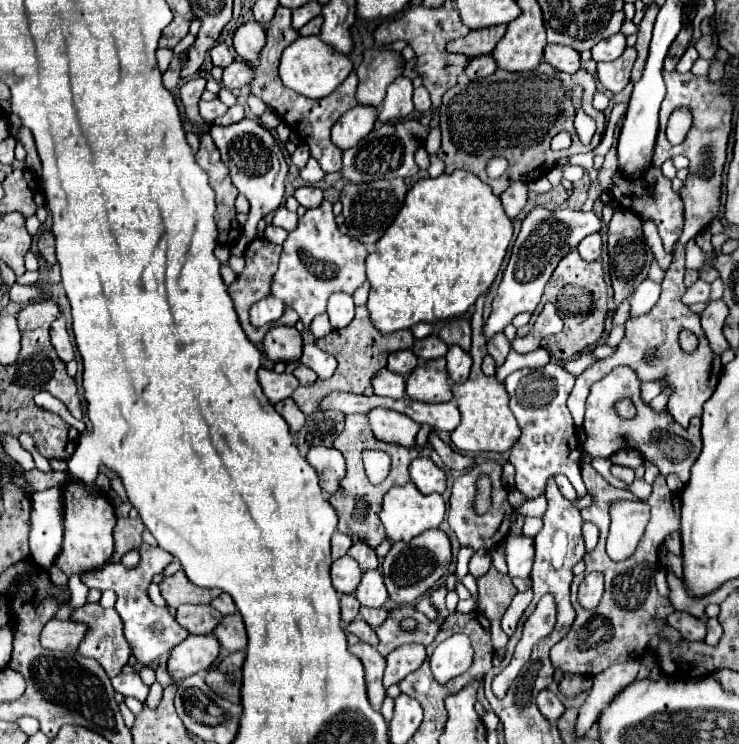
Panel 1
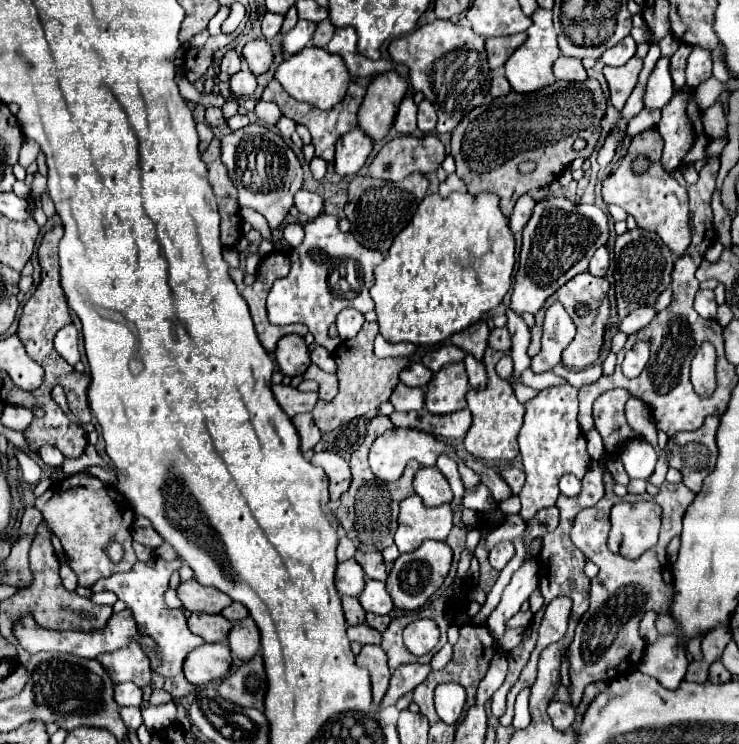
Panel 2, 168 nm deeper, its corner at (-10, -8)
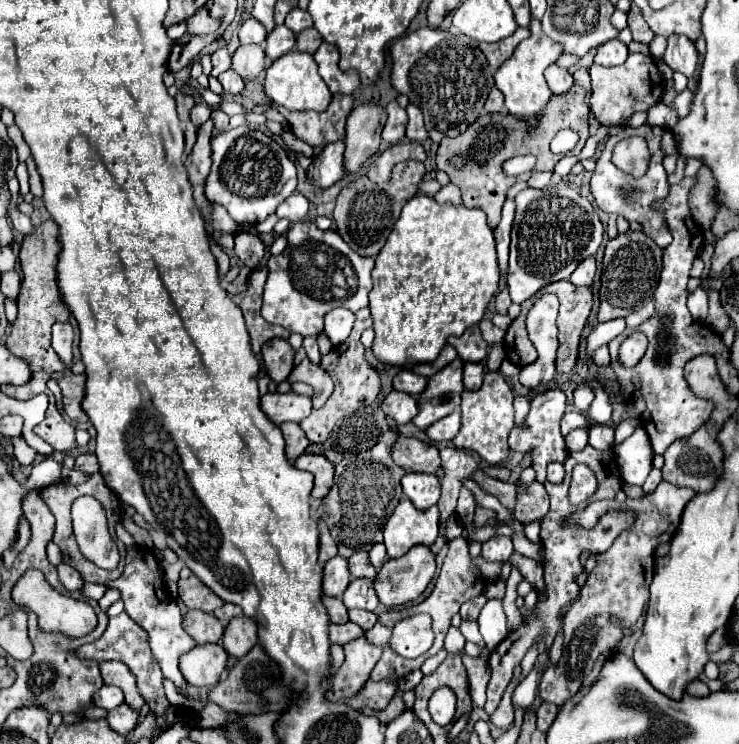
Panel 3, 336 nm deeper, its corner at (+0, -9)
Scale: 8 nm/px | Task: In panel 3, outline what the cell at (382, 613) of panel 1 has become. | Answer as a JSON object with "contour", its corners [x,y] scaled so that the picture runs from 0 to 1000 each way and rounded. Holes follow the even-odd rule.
{"contour":[[[474,820],[471,825],[474,825],[474,833],[479,839],[484,839],[493,849],[501,847],[509,839],[509,833],[512,833],[512,828],[506,823],[498,823],[498,820]]]}

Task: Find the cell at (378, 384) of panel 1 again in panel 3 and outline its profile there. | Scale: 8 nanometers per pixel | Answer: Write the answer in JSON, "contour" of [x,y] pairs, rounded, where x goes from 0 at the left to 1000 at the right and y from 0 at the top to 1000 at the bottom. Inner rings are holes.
{"contour":[[[530,524],[517,538],[517,551],[520,551],[522,559],[530,559],[539,570],[549,570],[566,556],[566,543],[563,543],[560,532],[549,530],[549,527]]]}

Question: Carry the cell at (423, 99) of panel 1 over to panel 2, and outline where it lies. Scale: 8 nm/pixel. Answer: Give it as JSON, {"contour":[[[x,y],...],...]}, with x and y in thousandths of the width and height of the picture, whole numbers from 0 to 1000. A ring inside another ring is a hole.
{"contour":[[[576,133],[566,141],[566,173],[579,181],[590,171],[590,147]]]}

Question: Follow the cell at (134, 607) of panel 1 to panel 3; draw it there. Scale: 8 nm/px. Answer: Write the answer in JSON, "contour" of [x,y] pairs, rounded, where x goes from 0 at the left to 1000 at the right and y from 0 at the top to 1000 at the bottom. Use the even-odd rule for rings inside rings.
{"contour":[[[176,742],[171,747],[171,763],[165,769],[165,774],[160,780],[143,782],[143,790],[157,790],[162,793],[162,801],[171,812],[171,825],[200,849],[203,855],[203,871],[206,879],[211,882],[222,911],[233,914],[238,919],[238,925],[252,925],[252,914],[246,911],[244,901],[241,901],[241,884],[260,874],[265,868],[265,863],[249,849],[246,844],[246,823],[241,817],[241,812],[235,812],[233,806],[227,806],[227,801],[222,801],[219,793],[219,772],[214,763],[214,753],[206,742]]]}

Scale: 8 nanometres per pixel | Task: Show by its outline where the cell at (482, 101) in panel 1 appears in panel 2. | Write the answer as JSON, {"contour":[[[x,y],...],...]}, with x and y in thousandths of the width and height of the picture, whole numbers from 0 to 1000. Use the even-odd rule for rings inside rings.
{"contour":[[[806,106],[790,112],[752,109],[747,117],[725,122],[725,128],[698,128],[693,122],[682,133],[666,133],[636,149],[628,165],[612,176],[609,208],[617,216],[617,235],[628,241],[639,262],[650,257],[674,262],[679,286],[690,292],[704,262],[723,251],[742,251],[779,211],[798,211],[812,184],[817,149],[820,133]],[[782,184],[793,190],[788,203],[774,200]],[[714,214],[725,216],[725,230],[706,235],[701,219]]]}

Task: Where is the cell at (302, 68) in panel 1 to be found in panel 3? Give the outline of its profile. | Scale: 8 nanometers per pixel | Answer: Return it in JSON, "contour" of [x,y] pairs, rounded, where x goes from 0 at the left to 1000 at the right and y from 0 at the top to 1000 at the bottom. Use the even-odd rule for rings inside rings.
{"contour":[[[392,67],[390,73],[368,83],[368,89],[360,94],[357,124],[365,134],[371,134],[376,142],[384,142],[390,148],[438,151],[449,134],[449,124],[441,118],[441,110],[430,99],[430,86],[425,86],[422,73],[403,67]]]}

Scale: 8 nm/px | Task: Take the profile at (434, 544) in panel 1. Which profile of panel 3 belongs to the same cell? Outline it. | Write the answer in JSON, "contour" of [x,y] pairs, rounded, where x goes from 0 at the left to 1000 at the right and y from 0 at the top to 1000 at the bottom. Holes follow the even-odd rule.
{"contour":[[[560,734],[544,750],[525,753],[506,777],[514,809],[525,817],[563,806],[587,777],[590,755],[579,734]]]}

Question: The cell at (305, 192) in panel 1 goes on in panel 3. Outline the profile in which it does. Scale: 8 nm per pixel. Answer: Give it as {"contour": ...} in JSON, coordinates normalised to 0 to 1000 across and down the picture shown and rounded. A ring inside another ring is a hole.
{"contour":[[[403,258],[392,261],[373,282],[376,293],[390,293],[392,298],[406,298],[414,290],[414,285],[417,285],[417,269]]]}

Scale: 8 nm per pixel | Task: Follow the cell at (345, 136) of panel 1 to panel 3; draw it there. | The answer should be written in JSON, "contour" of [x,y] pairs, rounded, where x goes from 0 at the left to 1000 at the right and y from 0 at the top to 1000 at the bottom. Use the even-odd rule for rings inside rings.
{"contour":[[[465,188],[441,194],[417,226],[417,239],[425,250],[447,253],[465,237]]]}

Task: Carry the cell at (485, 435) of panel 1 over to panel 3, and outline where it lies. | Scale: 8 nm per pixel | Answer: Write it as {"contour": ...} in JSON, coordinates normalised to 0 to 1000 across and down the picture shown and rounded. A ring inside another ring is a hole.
{"contour":[[[658,500],[652,522],[644,527],[628,524],[622,548],[624,575],[617,586],[617,602],[644,608],[652,618],[660,624],[674,624],[687,616],[690,602],[687,602],[687,583],[696,575],[696,546],[693,546],[696,530],[690,516],[677,500]]]}

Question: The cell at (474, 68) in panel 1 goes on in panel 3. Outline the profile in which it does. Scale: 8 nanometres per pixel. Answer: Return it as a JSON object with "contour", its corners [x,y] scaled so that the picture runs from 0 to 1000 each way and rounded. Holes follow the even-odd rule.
{"contour":[[[671,116],[663,121],[655,145],[658,145],[658,151],[685,151],[685,145],[682,145],[682,134],[679,134],[679,124],[674,124]]]}

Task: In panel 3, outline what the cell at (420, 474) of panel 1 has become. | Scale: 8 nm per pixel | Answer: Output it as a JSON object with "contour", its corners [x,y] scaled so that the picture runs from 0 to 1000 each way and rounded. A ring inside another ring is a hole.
{"contour":[[[552,634],[544,642],[544,656],[566,685],[576,685],[595,672],[595,645],[590,642],[590,637]]]}

